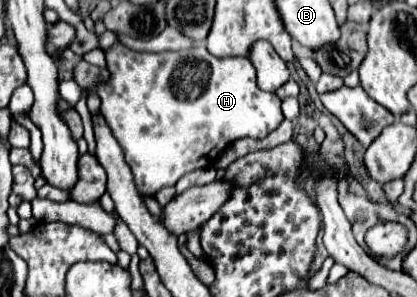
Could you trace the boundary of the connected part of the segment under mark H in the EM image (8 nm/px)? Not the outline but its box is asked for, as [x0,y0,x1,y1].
[60,43,284,197]

